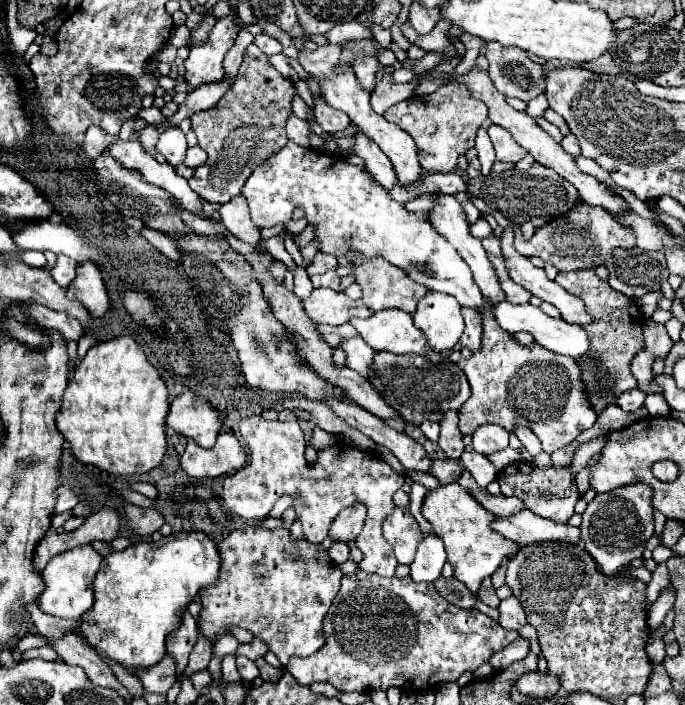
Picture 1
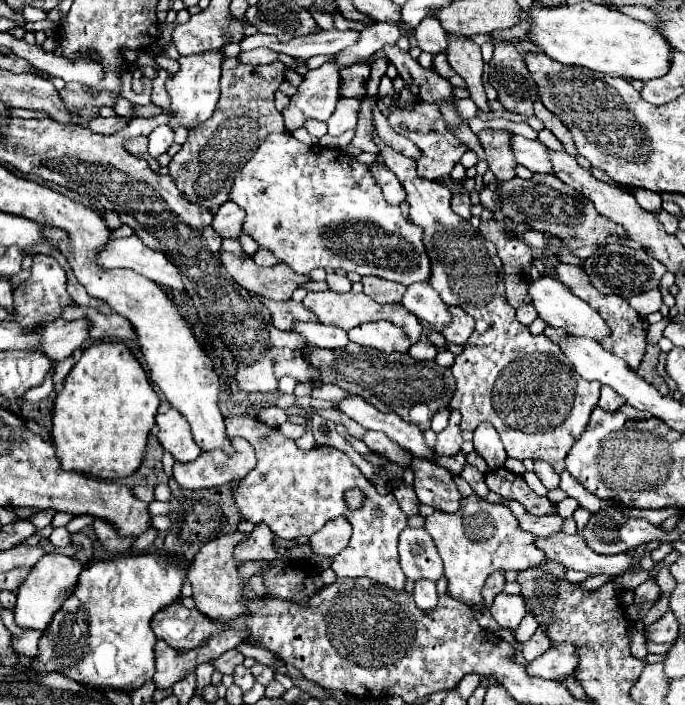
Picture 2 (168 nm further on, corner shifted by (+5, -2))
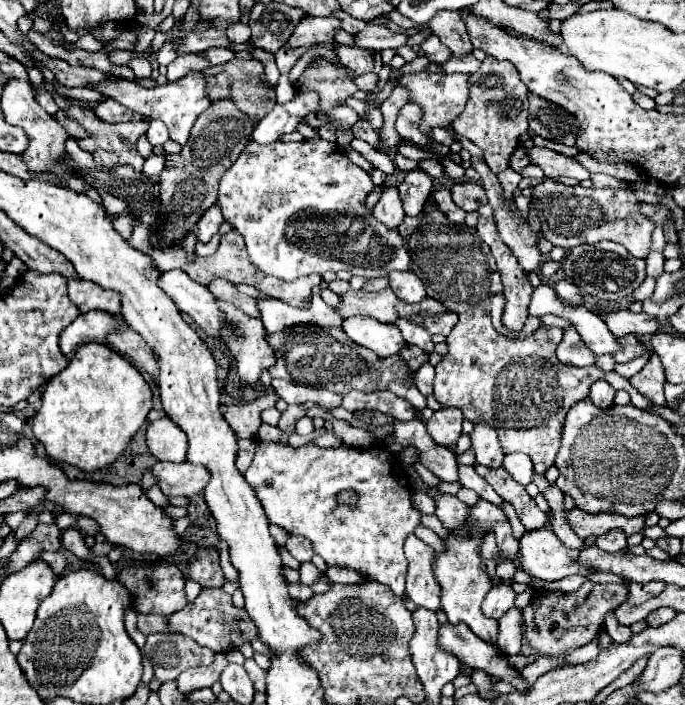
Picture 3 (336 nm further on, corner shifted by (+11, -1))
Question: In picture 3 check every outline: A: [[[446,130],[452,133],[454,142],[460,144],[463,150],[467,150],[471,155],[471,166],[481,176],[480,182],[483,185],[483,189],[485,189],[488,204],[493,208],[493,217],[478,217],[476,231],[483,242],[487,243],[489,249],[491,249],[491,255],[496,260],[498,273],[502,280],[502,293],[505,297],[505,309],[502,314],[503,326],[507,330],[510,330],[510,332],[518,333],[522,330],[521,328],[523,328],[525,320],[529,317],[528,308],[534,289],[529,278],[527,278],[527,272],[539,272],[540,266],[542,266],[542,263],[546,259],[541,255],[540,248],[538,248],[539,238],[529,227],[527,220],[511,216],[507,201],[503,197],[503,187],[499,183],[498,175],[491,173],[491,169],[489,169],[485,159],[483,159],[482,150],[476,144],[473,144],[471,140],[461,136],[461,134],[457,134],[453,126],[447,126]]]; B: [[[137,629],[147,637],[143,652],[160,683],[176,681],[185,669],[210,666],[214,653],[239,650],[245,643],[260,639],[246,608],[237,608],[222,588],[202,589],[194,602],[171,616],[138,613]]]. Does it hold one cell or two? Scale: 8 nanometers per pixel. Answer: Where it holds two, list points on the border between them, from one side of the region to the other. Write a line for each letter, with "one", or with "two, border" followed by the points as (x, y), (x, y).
A: two, border (492, 217), (498, 236), (512, 251), (518, 263), (527, 271)
B: two, border (146, 636), (156, 632), (183, 633), (201, 645), (209, 647), (214, 652)

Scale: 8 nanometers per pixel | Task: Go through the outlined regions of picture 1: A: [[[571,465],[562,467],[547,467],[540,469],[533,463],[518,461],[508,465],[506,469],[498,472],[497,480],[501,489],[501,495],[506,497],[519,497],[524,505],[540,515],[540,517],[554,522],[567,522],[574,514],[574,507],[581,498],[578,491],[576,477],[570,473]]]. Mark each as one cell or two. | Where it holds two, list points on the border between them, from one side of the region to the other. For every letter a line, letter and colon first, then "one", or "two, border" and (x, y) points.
A: one

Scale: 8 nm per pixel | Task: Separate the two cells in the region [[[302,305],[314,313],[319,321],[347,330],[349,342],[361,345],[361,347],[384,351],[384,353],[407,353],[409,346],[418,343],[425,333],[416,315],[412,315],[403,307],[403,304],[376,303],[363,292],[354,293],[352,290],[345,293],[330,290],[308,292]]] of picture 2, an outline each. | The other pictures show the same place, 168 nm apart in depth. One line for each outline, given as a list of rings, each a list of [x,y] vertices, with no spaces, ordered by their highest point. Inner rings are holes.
[[[352,290],[345,293],[337,293],[334,291],[322,291],[322,292],[308,292],[307,296],[303,299],[302,305],[305,309],[314,313],[317,319],[323,323],[331,323],[336,327],[341,327],[349,332],[353,327],[358,327],[361,323],[375,322],[379,320],[387,320],[387,322],[393,323],[396,327],[400,327],[409,336],[409,341],[412,344],[418,343],[424,336],[424,329],[416,318],[416,315],[412,315],[403,304],[390,303],[382,304],[376,303],[365,293],[354,293]]]
[[[387,320],[361,323],[349,330],[348,338],[349,342],[384,353],[407,353],[409,346],[412,345],[403,329]]]

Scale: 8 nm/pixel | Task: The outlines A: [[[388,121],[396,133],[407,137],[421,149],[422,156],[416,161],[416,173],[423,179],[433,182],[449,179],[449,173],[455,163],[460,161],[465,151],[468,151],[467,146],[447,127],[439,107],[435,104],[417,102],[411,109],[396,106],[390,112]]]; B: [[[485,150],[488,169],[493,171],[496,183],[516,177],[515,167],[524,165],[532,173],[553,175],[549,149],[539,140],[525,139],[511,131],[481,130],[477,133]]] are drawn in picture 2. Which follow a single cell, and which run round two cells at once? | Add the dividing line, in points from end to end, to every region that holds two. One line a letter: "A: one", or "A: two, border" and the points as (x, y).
A: one
B: two, border (514, 134), (510, 137), (510, 147), (511, 154), (518, 163)

